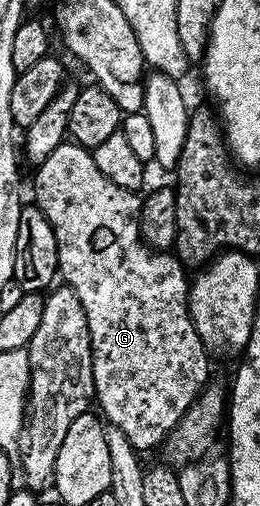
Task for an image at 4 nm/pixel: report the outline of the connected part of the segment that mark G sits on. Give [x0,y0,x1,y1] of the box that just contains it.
[35,140,210,451]

